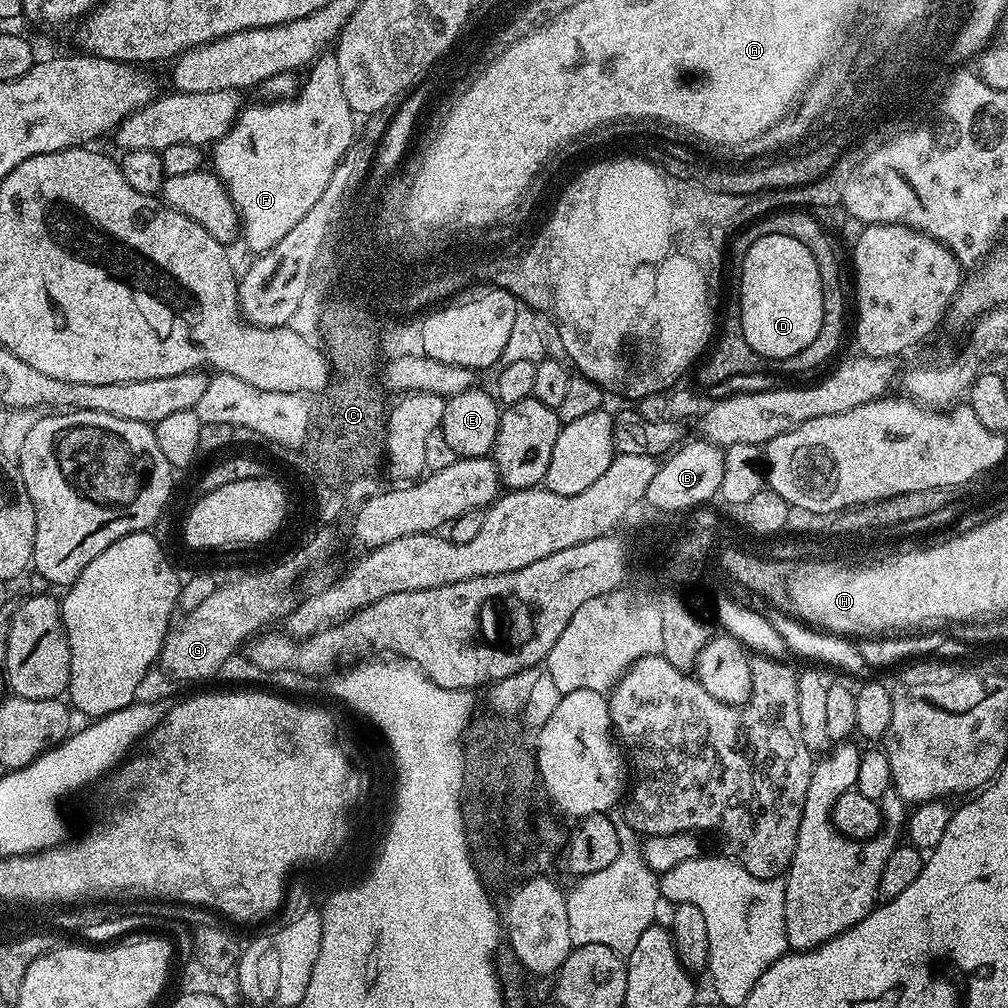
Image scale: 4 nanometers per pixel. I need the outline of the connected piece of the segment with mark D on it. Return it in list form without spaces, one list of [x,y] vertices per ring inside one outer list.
[[[770,234],[758,238],[739,261],[740,317],[746,342],[761,358],[779,362],[806,350],[822,326],[822,282],[814,254],[798,238]]]

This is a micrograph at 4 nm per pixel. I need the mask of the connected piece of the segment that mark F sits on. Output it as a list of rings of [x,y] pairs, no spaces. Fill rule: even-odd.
[[[321,55],[307,69],[306,75],[308,77],[302,80],[295,96],[268,102],[272,104],[245,107],[230,131],[210,148],[211,171],[224,183],[224,188],[240,214],[242,240],[244,236],[252,254],[270,251],[302,218],[313,215],[312,207],[325,199],[323,190],[358,131],[358,125],[351,120],[350,102],[346,102],[346,94],[342,94],[335,55]]]

